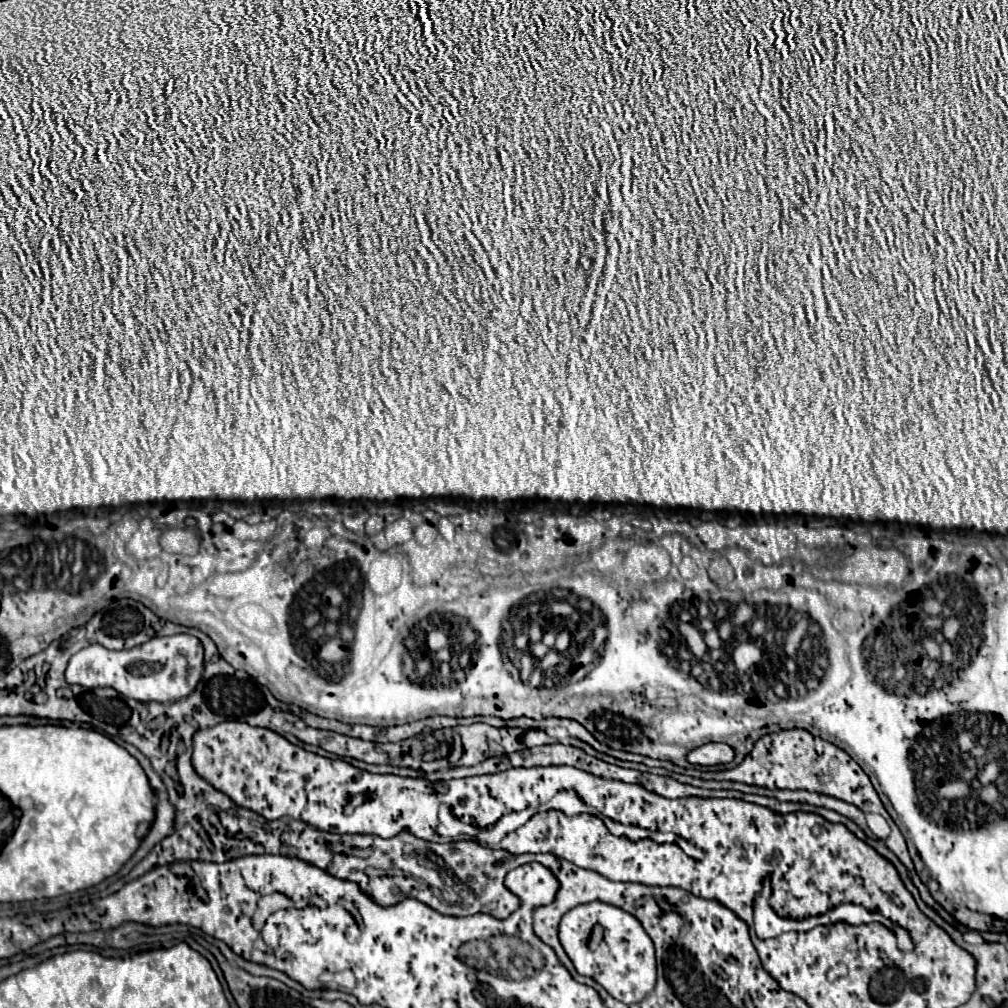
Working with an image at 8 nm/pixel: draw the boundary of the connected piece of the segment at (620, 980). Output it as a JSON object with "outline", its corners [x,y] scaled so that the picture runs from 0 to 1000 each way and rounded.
{"outline":[[[596,894],[580,896],[561,906],[554,929],[574,967],[590,971],[614,993],[636,993],[650,979],[650,939],[634,912]]]}

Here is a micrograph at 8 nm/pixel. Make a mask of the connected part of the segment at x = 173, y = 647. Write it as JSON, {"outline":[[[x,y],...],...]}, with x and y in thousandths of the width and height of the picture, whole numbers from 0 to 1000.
{"outline":[[[168,630],[152,632],[142,640],[124,646],[110,646],[102,640],[88,640],[74,648],[64,664],[68,680],[80,680],[84,684],[110,682],[116,688],[136,695],[178,695],[186,691],[201,668],[201,640],[191,630]]]}

